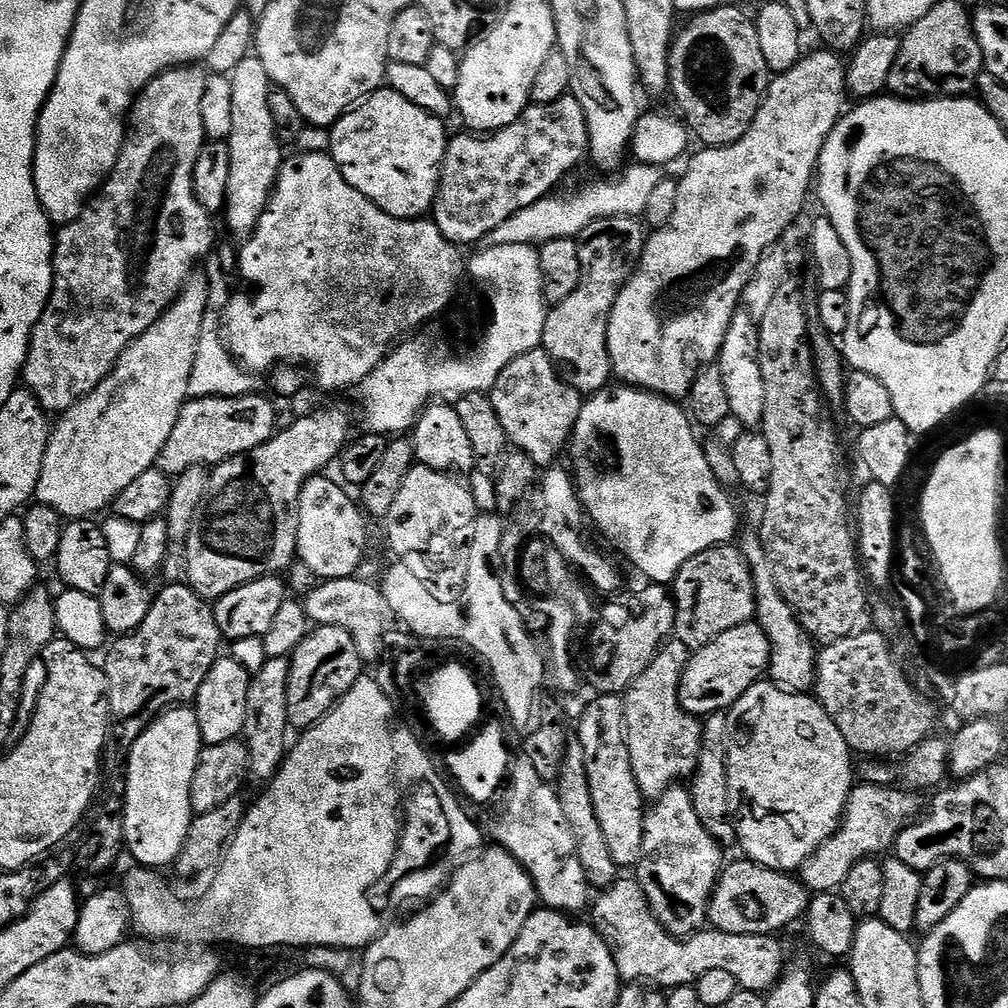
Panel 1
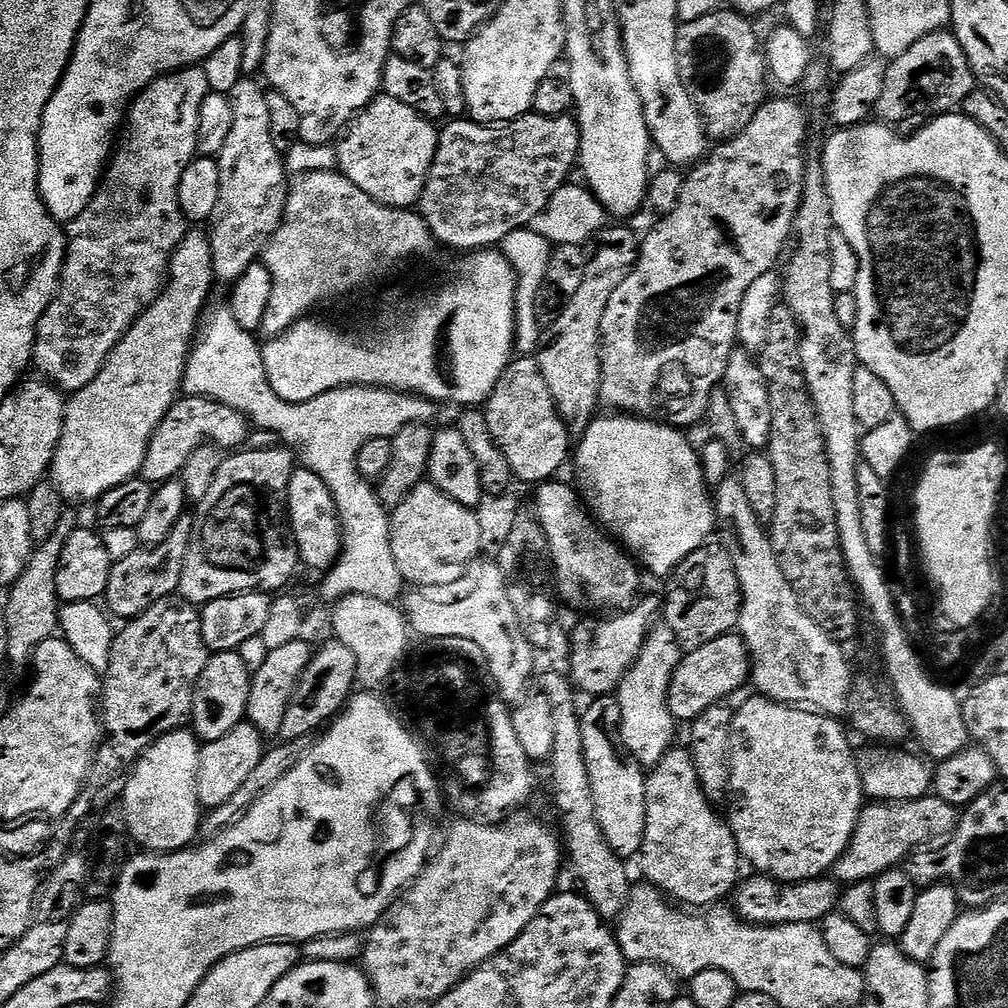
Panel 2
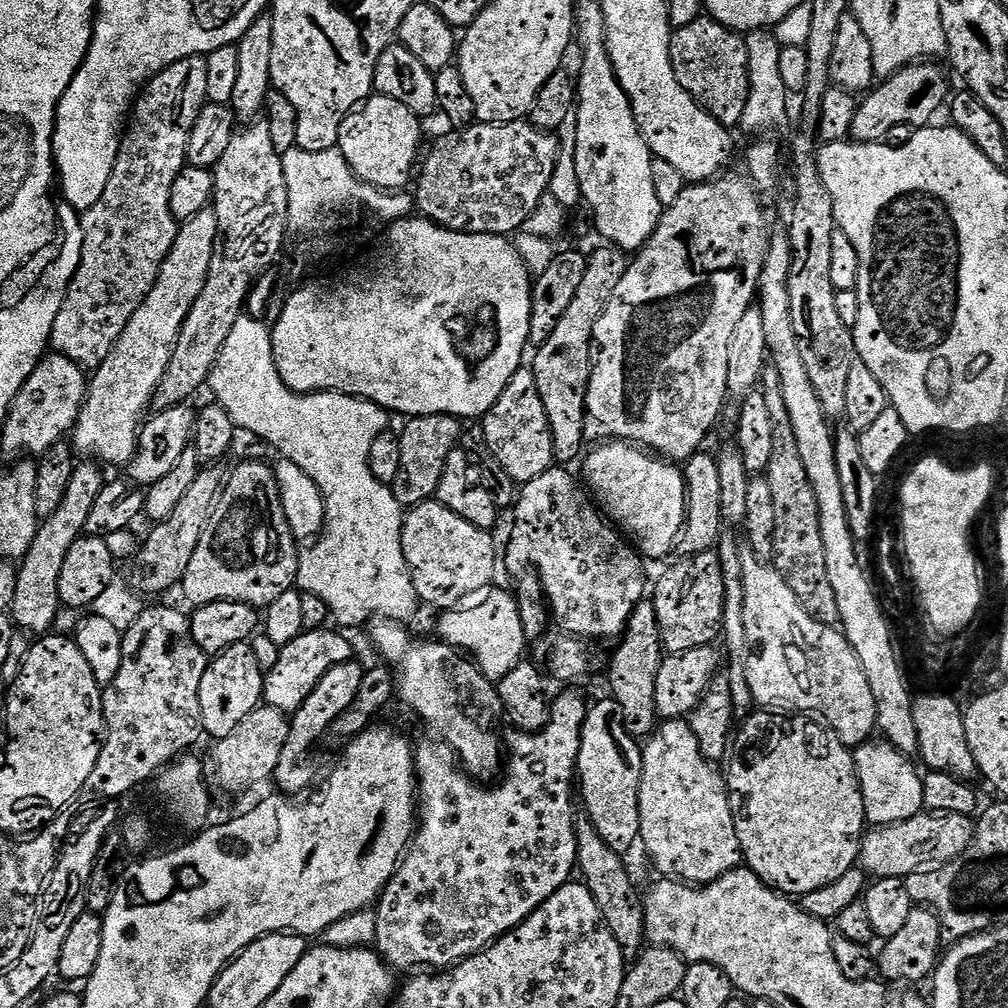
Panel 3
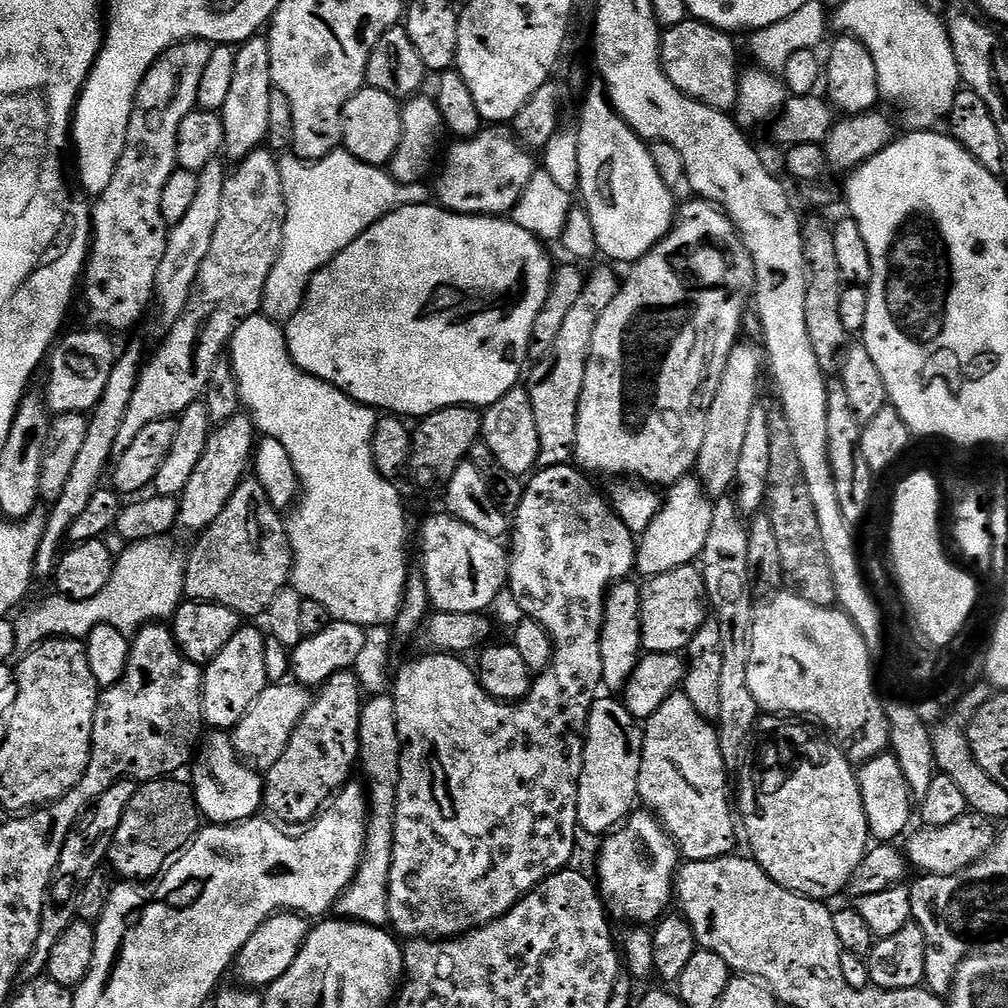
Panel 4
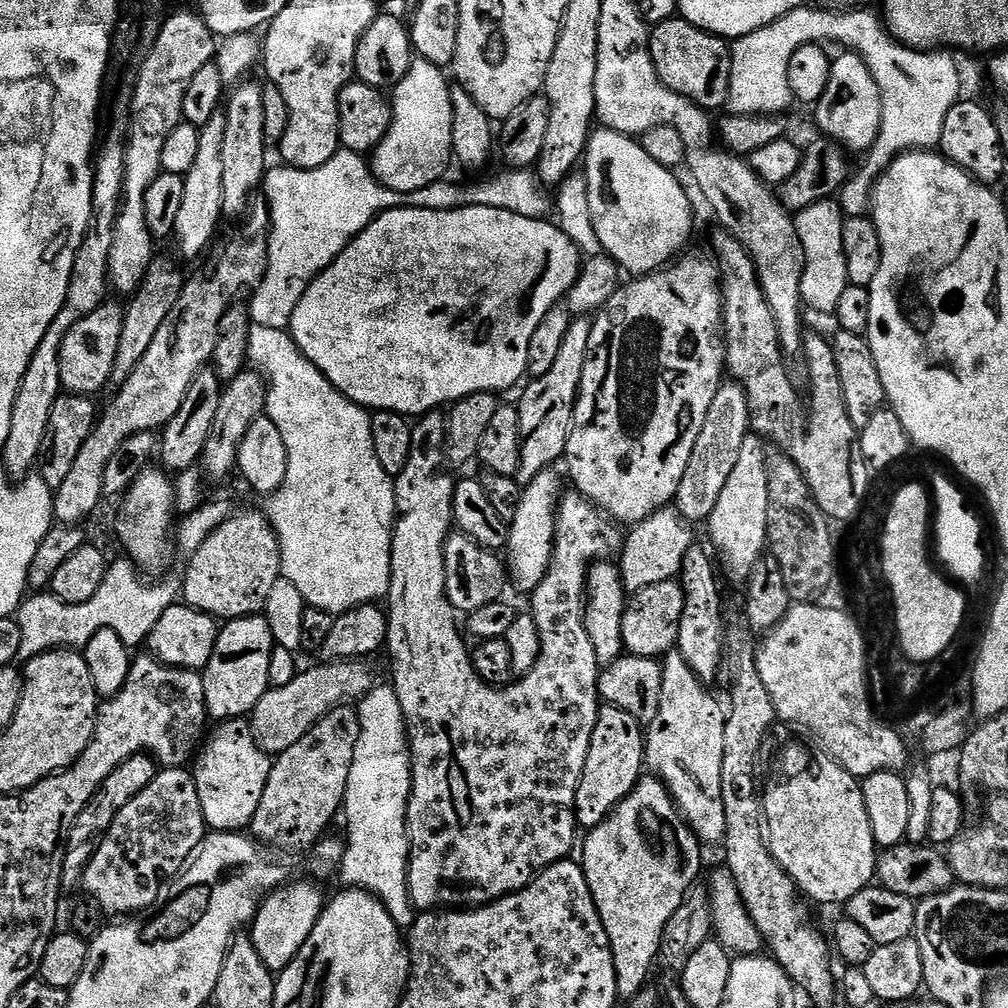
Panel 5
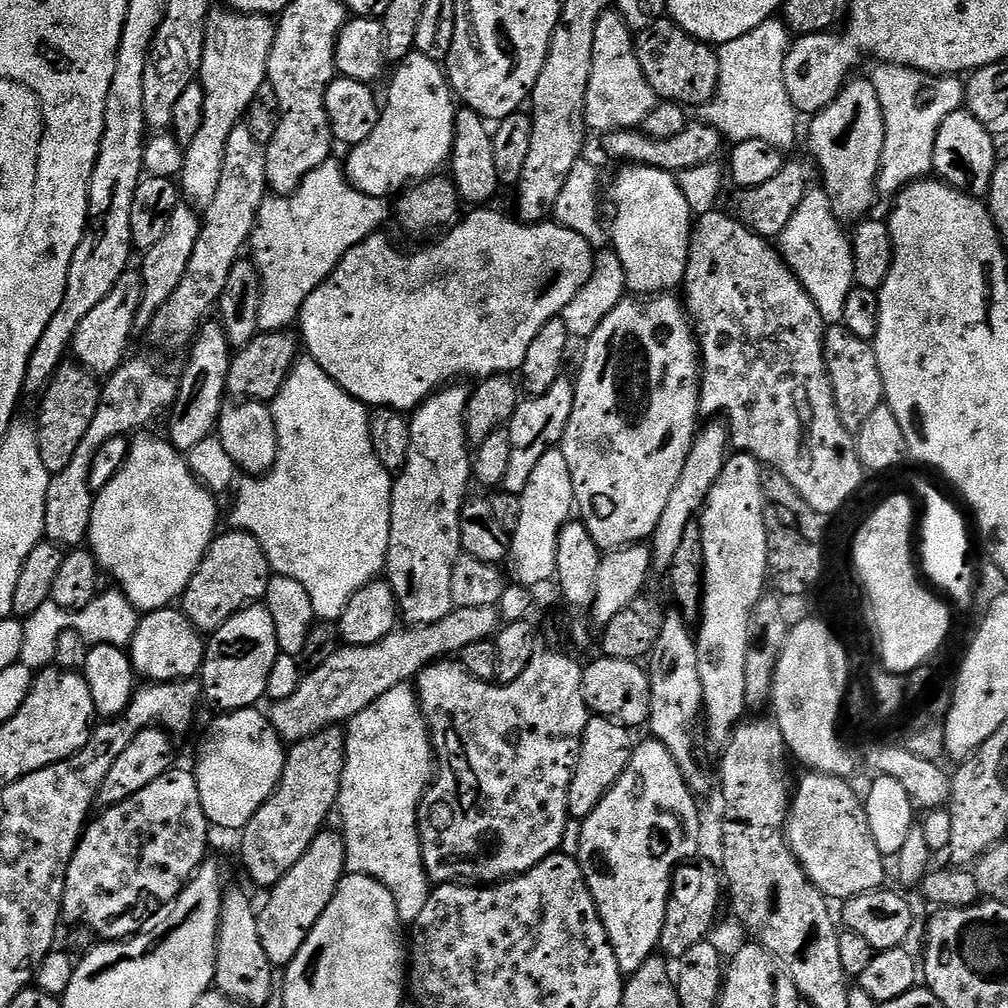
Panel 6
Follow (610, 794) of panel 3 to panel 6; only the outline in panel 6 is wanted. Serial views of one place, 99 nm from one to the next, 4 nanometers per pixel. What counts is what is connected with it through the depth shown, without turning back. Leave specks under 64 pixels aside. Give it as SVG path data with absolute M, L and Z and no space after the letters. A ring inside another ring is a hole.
M592 716L586 726L586 734L582 738L582 750L578 758L578 766L574 770L574 778L570 782L568 795L568 814L572 818L589 816L602 802L602 798L618 782L618 778L626 770L632 757L634 747L633 733L615 720L607 720L604 716Z

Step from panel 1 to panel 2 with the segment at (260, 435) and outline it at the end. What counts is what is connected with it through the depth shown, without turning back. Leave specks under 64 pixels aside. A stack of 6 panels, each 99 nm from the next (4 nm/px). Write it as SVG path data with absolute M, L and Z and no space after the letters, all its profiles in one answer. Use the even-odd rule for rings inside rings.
M189 396L177 399L171 410L162 418L158 430L152 435L152 441L146 452L140 476L153 486L159 486L167 480L175 480L181 475L194 450L203 444L214 442L225 450L236 450L248 436L250 421L238 410L209 400L207 396Z

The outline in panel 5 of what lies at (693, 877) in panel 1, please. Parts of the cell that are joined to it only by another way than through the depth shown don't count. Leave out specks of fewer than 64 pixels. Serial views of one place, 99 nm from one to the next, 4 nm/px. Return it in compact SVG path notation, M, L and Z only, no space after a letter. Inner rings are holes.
M675 650L662 657L662 702L658 702L658 714L646 725L644 738L644 762L647 771L668 788L672 800L680 810L701 845L719 845L726 834L726 806L722 802L722 754L726 750L726 708L712 697L713 689L703 684L690 670L686 658Z

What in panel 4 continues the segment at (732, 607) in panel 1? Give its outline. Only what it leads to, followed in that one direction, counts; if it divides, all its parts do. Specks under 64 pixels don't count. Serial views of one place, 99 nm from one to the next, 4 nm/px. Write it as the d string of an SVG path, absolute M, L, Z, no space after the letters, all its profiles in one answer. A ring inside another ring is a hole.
M695 563L678 566L661 576L645 579L640 590L641 649L654 654L683 653L690 638L698 634L698 626L704 624L704 608L706 612L704 578Z

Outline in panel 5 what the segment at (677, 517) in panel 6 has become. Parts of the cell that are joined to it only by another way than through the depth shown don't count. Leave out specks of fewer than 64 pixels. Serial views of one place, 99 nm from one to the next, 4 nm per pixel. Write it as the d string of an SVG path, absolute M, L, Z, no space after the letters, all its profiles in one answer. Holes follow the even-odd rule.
M735 382L721 383L718 394L714 394L714 402L710 402L706 422L702 422L702 434L698 434L698 442L694 442L694 454L690 454L690 462L686 462L686 474L682 474L682 482L678 482L674 508L685 521L707 522L710 514L714 514L714 506L718 506L718 498L722 498L722 490L738 462L738 454L750 434L751 426L750 406L742 385Z

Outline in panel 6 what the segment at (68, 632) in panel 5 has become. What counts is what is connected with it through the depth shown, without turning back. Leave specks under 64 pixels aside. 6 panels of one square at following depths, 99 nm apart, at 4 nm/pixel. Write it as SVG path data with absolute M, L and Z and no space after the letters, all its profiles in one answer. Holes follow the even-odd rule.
M119 590L101 591L90 606L80 612L67 612L62 610L53 600L47 600L39 610L34 610L24 620L26 635L22 642L22 658L20 663L33 670L43 670L53 663L56 656L56 647L60 644L64 632L73 628L84 640L89 640L89 645L109 644L115 648L127 649L131 645L134 634L140 625L141 613Z

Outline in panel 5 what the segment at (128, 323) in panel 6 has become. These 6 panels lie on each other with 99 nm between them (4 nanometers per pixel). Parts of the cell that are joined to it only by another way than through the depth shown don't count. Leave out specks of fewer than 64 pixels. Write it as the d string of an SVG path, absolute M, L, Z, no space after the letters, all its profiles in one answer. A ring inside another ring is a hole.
M112 303L101 304L94 314L82 318L82 322L66 334L66 342L62 342L60 351L60 387L65 393L92 398L97 395L95 392L109 387L124 321L124 308Z

